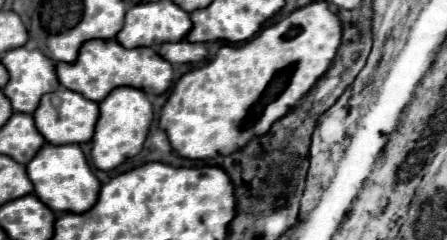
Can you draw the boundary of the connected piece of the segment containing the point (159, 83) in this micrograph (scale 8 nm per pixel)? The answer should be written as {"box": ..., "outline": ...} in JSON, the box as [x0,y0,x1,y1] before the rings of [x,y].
{"box":[56,40,172,102],"outline":[[[88,40],[82,44],[76,62],[56,64],[58,82],[74,92],[80,92],[88,100],[100,102],[106,94],[118,86],[134,86],[142,92],[164,94],[172,82],[172,64],[158,58],[154,48],[124,48],[116,40]]]}

